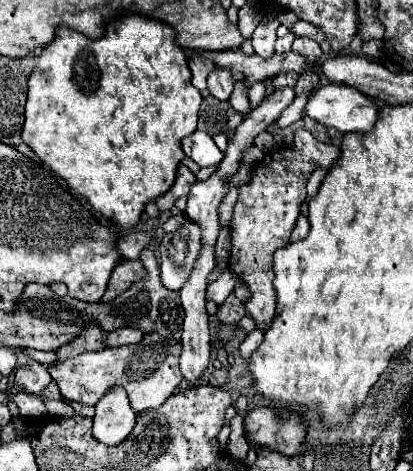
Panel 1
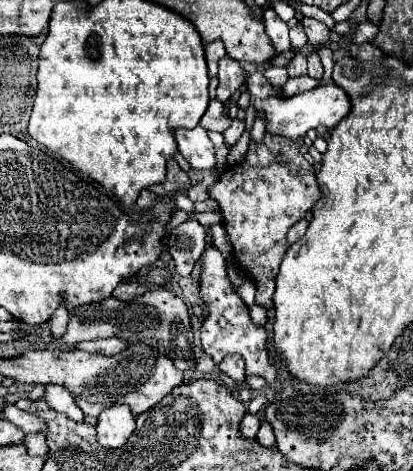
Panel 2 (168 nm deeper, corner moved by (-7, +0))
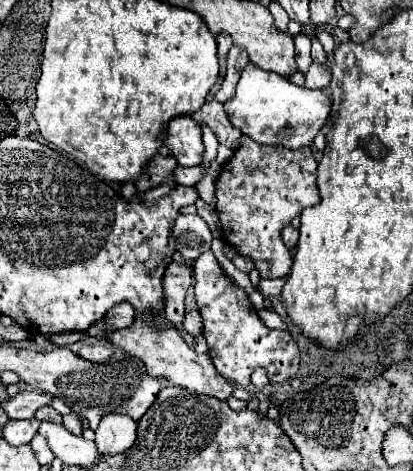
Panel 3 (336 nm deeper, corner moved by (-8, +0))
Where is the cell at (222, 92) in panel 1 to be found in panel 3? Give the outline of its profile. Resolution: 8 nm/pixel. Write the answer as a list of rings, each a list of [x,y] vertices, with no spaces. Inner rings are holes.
[[[232,47],[228,51],[228,61],[226,61],[226,77],[224,77],[224,83],[222,87],[218,89],[216,93],[216,101],[220,103],[226,103],[228,99],[232,99],[234,91],[236,91],[236,85],[238,85],[238,79],[240,79],[240,73],[244,71],[244,67],[248,65],[248,55],[244,49],[240,47]]]

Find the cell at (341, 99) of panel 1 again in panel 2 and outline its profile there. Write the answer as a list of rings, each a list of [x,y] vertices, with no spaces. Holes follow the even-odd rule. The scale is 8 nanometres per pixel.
[[[255,71],[251,75],[247,75],[245,79],[245,89],[251,95],[251,105],[255,107],[255,115],[261,111],[263,119],[265,119],[265,129],[273,135],[283,135],[289,139],[299,139],[303,137],[309,129],[317,129],[317,127],[327,127],[333,129],[349,111],[351,111],[351,103],[347,93],[337,87],[335,83],[327,83],[321,85],[313,91],[305,91],[299,95],[291,95],[291,97],[283,97],[281,87],[271,85],[261,71]]]

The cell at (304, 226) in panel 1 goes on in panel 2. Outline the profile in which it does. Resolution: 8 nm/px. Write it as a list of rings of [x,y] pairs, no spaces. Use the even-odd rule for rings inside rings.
[[[301,219],[299,223],[295,223],[295,225],[289,229],[289,233],[287,233],[287,243],[289,243],[289,245],[293,245],[299,237],[303,237],[303,235],[305,235],[305,231],[307,231],[307,225],[309,225],[309,221],[307,221],[307,219]]]

